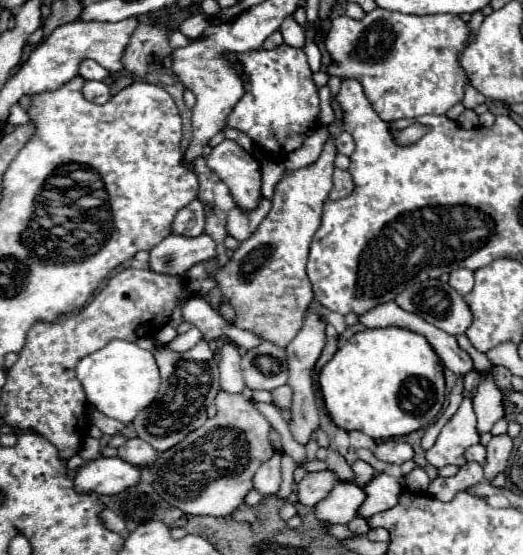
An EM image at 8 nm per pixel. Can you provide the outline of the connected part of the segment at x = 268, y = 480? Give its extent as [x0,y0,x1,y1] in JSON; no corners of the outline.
[254,453,280,497]

